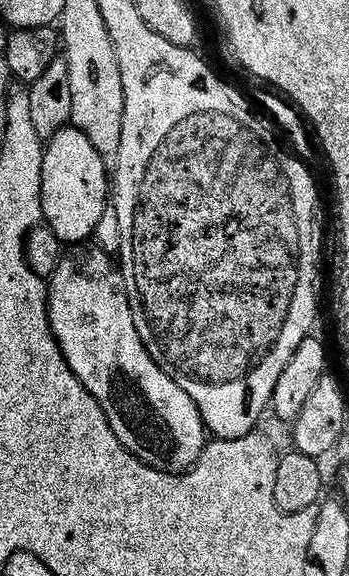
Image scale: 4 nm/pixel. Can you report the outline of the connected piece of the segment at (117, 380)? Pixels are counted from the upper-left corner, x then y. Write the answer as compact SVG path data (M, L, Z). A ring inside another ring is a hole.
M75 246L70 250L64 251L61 262L57 266L57 270L49 278L49 291L47 293L47 313L51 319L51 333L55 335L55 341L59 344L59 349L63 351L63 357L67 360L67 365L73 370L73 374L77 374L77 378L89 390L89 394L93 394L93 398L97 398L97 402L105 410L105 414L109 418L109 426L113 426L113 434L117 434L117 438L121 442L121 446L125 446L125 450L129 450L141 462L145 462L149 467L156 468L162 472L188 472L201 458L204 448L209 443L209 433L207 425L204 424L199 407L193 402L193 398L189 398L189 394L185 394L185 390L181 390L181 386L177 386L177 382L167 371L166 367L153 355L152 349L144 344L141 334L137 330L137 326L133 322L133 310L131 303L127 297L127 285L123 283L123 273L117 267L110 255L104 252L98 246Z

